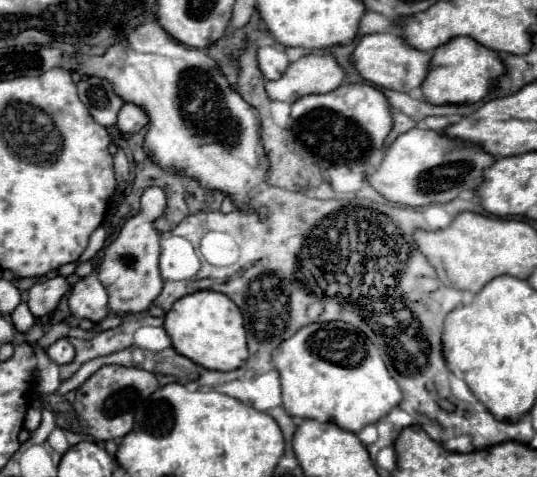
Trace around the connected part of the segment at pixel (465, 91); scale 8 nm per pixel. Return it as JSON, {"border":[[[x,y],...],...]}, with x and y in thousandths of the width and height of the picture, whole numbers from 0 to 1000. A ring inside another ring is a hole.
{"border":[[[847,80],[844,88],[810,105],[806,147],[784,176],[784,189],[799,218],[885,218],[896,214],[918,180],[937,164],[937,134],[929,134],[929,109],[903,101],[877,80]]]}

